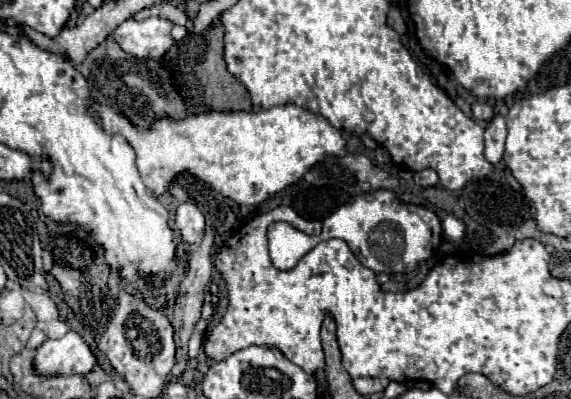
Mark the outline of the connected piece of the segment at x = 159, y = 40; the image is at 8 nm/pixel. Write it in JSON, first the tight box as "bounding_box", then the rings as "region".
{"bounding_box":[114,16,174,60],"region":[[[152,16],[142,22],[128,18],[114,30],[114,38],[124,52],[136,58],[158,60],[174,44],[170,36],[172,26],[174,24],[170,20],[160,18],[160,16]]]}

